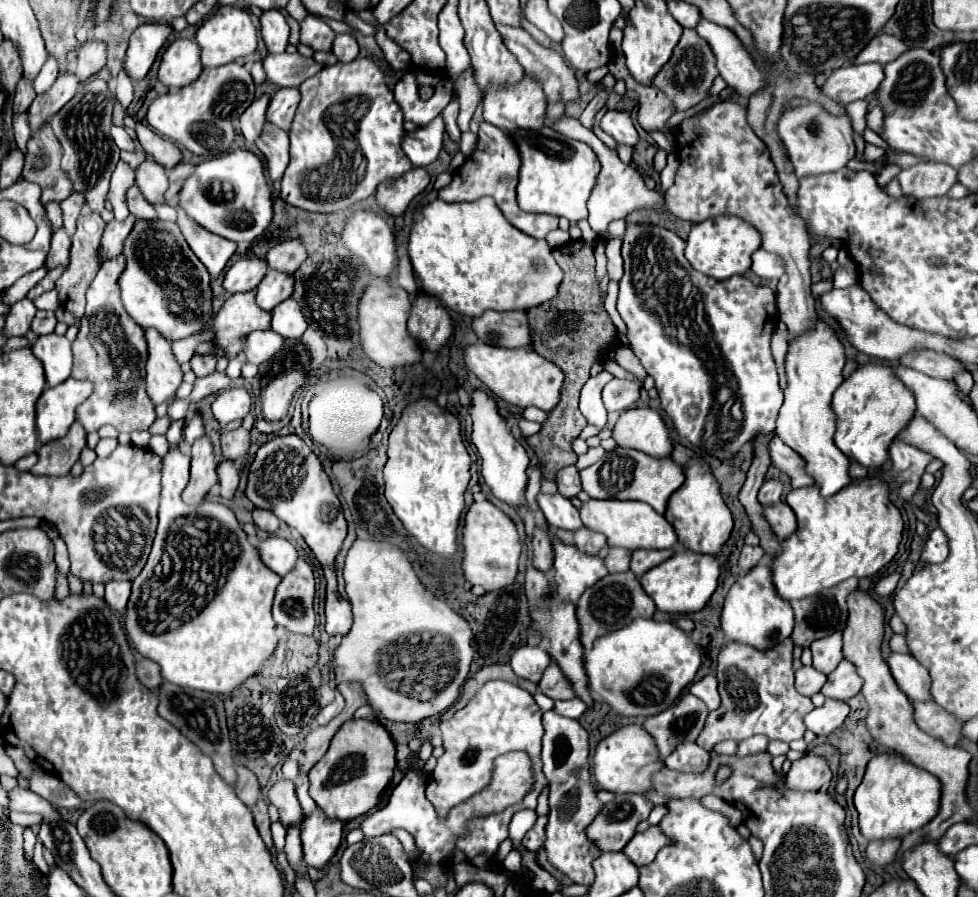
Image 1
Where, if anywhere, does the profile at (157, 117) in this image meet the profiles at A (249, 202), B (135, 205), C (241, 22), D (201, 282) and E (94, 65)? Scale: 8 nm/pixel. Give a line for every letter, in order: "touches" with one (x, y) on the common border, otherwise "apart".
A: touches (219, 154)
B: apart
C: touches (222, 64)
D: apart
E: apart

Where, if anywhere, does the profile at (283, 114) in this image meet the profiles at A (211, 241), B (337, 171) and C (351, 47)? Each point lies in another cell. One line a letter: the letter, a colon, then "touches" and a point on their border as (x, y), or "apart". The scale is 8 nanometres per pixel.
A: apart
B: touches (296, 109)
C: apart

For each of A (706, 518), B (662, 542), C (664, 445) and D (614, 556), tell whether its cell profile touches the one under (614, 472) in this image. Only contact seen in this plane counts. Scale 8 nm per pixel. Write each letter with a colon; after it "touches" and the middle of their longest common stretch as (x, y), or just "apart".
A: touches (680, 486)
B: touches (630, 499)
C: touches (643, 451)
D: apart

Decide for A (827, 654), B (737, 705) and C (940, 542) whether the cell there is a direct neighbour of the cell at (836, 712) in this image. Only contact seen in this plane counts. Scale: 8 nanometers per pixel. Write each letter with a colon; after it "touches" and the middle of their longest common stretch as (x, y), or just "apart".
A: apart
B: touches (805, 715)
C: apart

